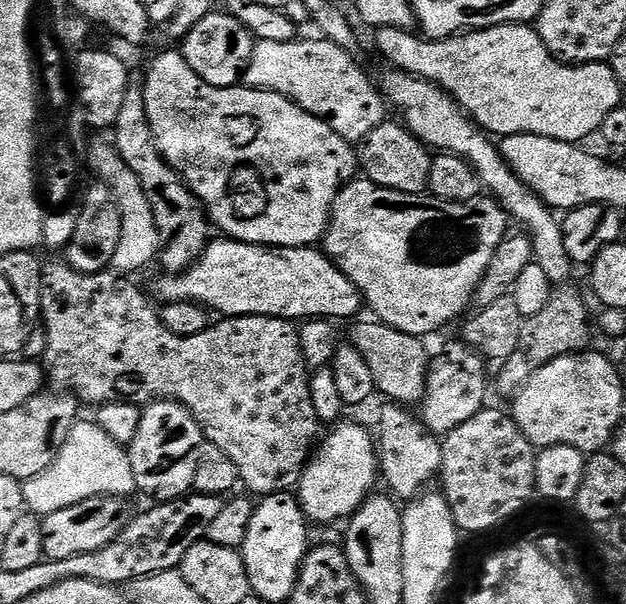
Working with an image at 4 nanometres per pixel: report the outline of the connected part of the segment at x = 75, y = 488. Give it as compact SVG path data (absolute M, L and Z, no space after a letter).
M93 421L76 422L56 459L44 472L23 483L23 494L28 504L35 503L34 510L40 516L57 513L77 501L85 501L94 495L121 495L131 497L137 488L133 481L133 469L124 447L117 445L105 429Z

